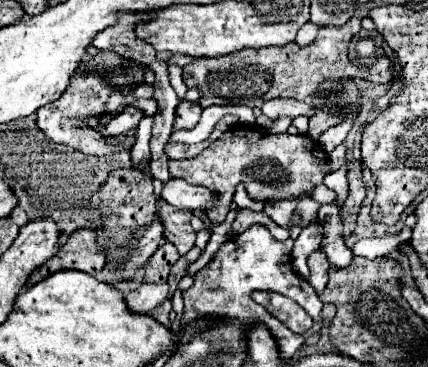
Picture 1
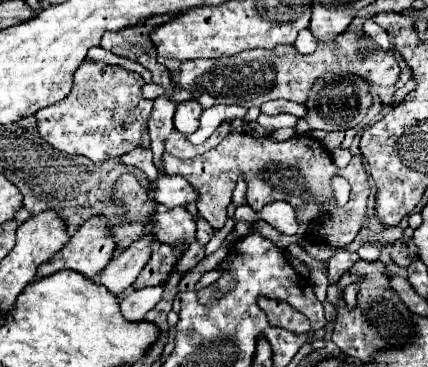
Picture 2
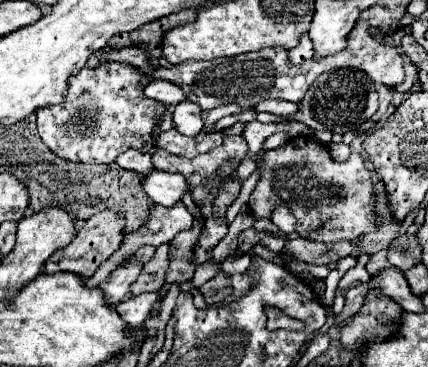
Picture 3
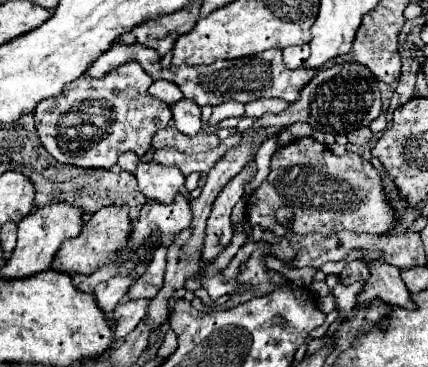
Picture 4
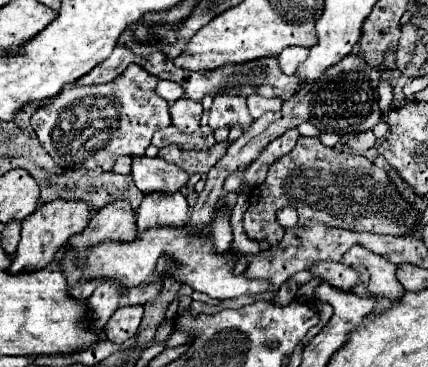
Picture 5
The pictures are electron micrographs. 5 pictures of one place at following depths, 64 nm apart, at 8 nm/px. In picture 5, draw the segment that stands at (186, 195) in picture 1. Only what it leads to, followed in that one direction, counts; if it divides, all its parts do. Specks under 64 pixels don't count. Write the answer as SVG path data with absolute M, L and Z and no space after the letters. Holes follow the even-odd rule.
M134 156L132 158L132 178L138 190L148 192L166 192L174 194L184 186L184 170L176 164L168 164L160 158Z

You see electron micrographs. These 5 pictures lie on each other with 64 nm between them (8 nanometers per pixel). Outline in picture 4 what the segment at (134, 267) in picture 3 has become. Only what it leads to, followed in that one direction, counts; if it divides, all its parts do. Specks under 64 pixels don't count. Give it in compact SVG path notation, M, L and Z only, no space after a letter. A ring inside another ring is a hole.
M130 272L126 276L120 276L118 274L118 276L110 278L108 282L98 284L96 290L94 290L94 296L98 300L98 306L110 316L112 310L116 308L116 304L126 296L126 292L128 292L128 288L130 288L130 284L134 280L136 280L136 276L132 276L132 272Z

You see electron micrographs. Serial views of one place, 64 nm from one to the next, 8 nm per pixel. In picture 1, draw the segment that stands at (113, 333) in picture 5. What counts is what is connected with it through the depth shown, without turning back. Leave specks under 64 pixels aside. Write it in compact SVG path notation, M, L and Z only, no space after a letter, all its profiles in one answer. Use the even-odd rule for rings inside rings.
M140 284L126 296L126 304L132 312L150 312L168 298L168 284Z

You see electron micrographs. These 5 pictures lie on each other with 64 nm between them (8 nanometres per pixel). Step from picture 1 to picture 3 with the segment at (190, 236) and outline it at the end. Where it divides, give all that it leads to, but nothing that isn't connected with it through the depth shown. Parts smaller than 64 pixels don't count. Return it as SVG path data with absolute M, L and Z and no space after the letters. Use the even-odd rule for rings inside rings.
M182 202L174 204L172 208L156 204L150 210L150 220L140 230L126 236L126 244L108 262L104 262L104 266L100 266L92 278L84 280L84 284L98 286L118 264L124 262L124 258L132 256L140 246L144 246L144 244L152 244L152 246L170 244L178 232L192 228L192 224L194 224L194 216L186 210L186 206Z

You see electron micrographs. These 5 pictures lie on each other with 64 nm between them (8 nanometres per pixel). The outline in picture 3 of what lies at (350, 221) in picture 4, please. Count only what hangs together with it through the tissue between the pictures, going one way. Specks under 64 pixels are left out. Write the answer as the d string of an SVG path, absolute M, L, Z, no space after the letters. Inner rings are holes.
M298 136L274 150L256 152L254 160L260 170L260 180L250 194L248 206L256 218L268 218L274 206L286 204L298 220L296 232L302 238L314 238L320 242L356 240L360 234L376 228L372 180L362 156L350 154L346 162L338 164L332 160L324 144L310 136Z

